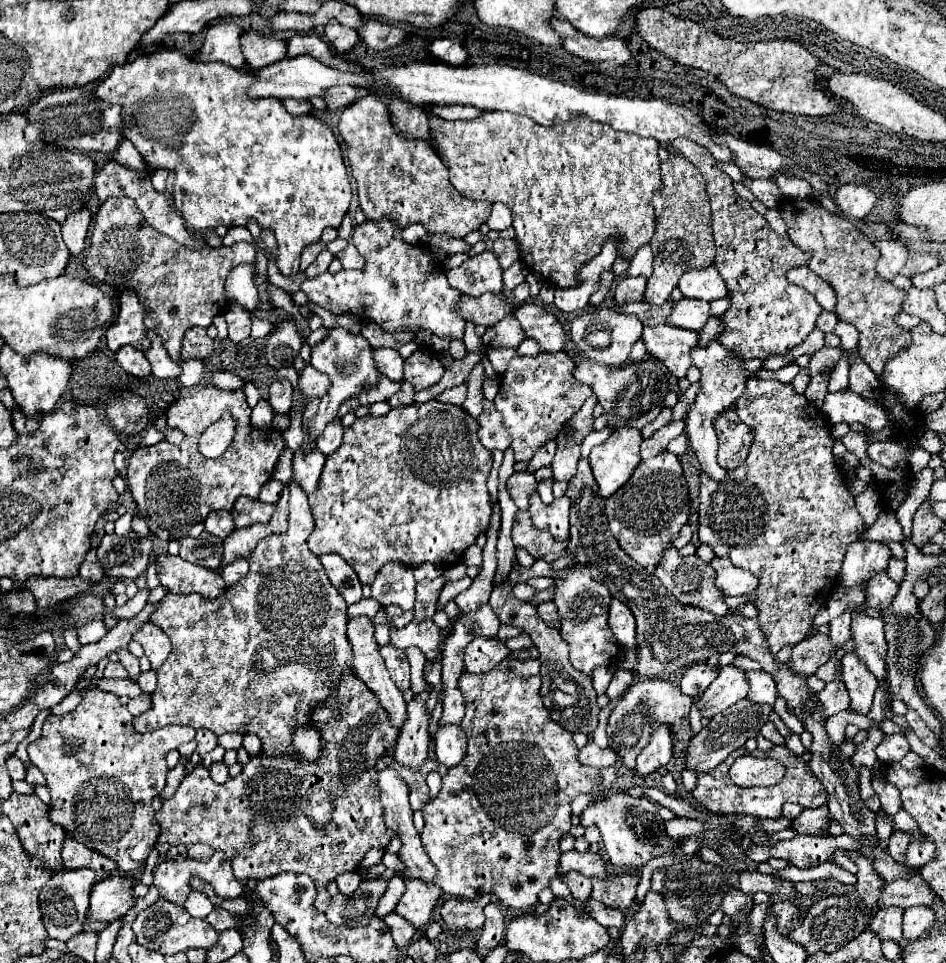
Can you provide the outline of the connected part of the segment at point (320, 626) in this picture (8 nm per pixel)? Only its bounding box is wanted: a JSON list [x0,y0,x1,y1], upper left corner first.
[134,481,352,759]

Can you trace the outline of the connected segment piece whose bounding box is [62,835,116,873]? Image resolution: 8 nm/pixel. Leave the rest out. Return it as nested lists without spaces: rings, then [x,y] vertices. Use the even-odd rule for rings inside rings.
[[[68,835],[64,841],[62,861],[64,861],[64,869],[88,867],[96,873],[106,873],[106,871],[116,869],[116,863],[112,863],[112,859],[104,859],[104,855],[96,855],[96,851],[88,849],[88,847],[80,845],[76,839],[72,839],[72,835]]]

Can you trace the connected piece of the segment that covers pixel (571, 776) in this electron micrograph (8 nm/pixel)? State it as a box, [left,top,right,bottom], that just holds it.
[422,655,618,909]

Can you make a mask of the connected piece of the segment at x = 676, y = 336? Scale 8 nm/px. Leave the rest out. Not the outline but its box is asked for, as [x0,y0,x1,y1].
[642,325,700,379]

